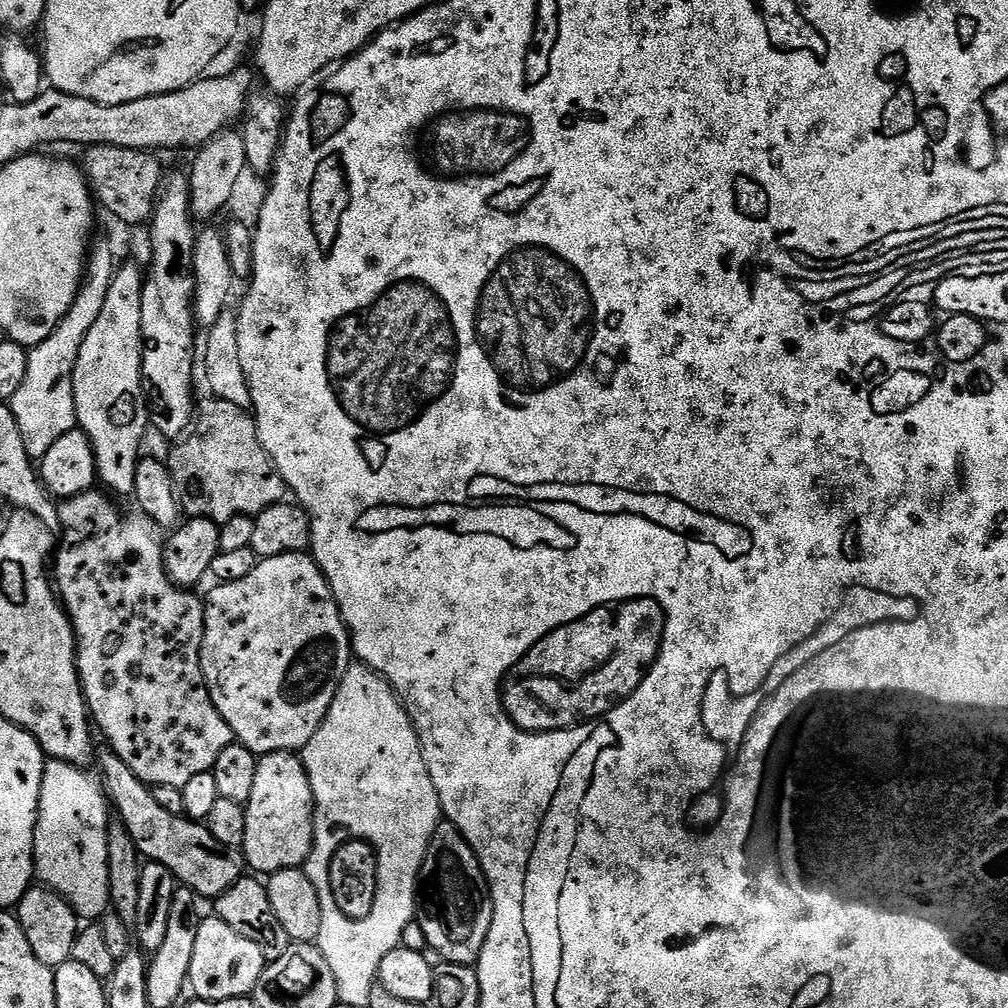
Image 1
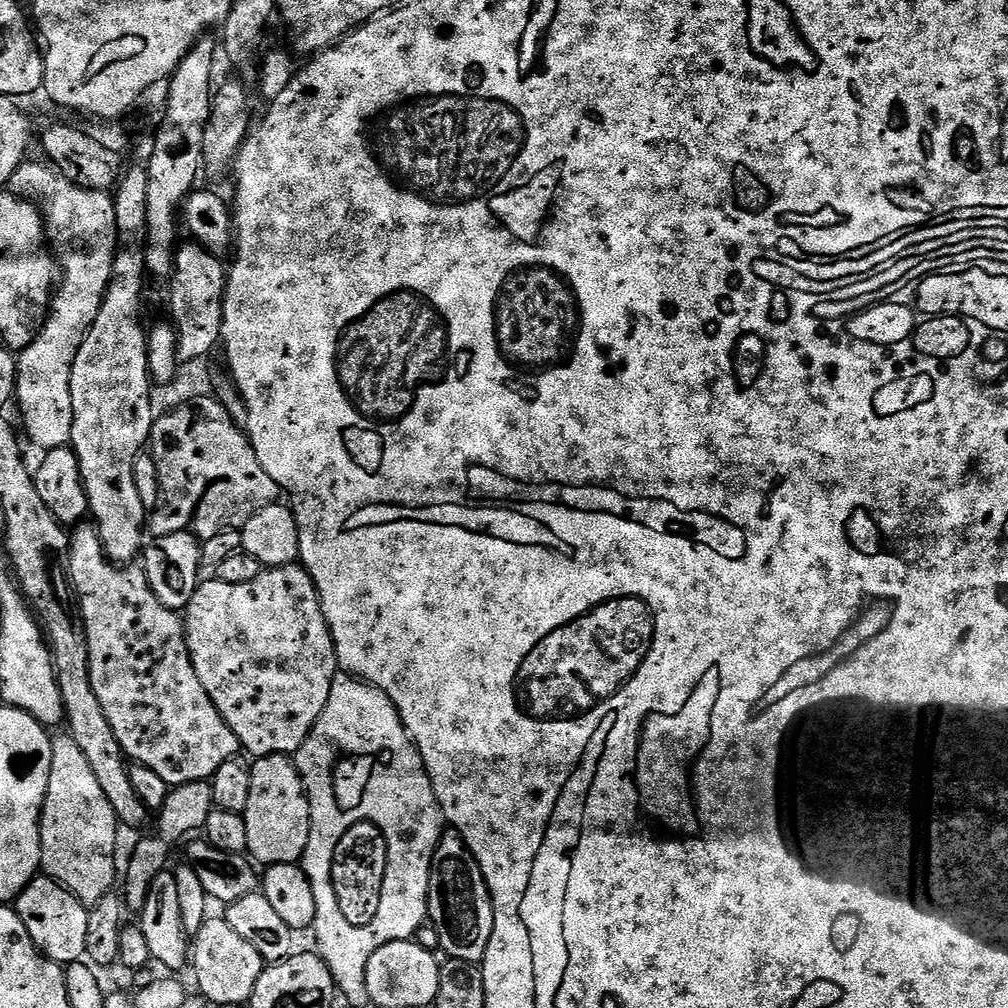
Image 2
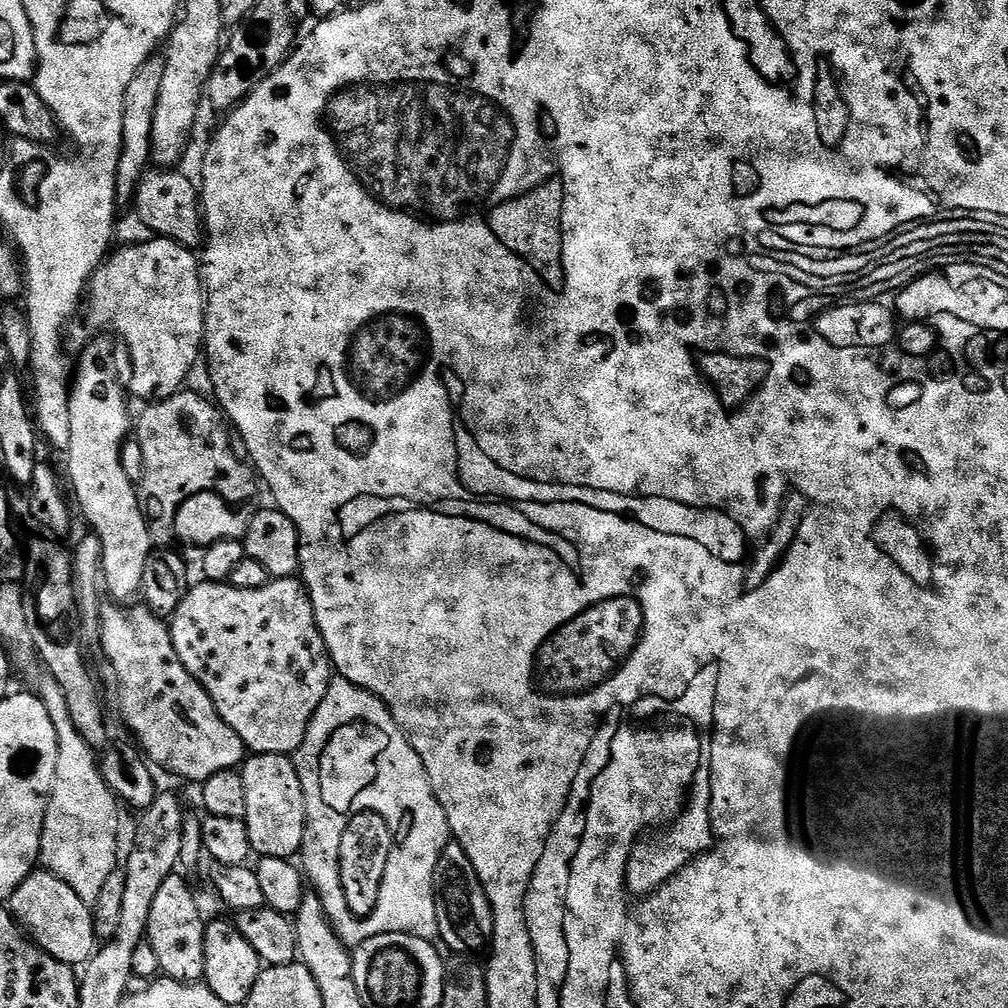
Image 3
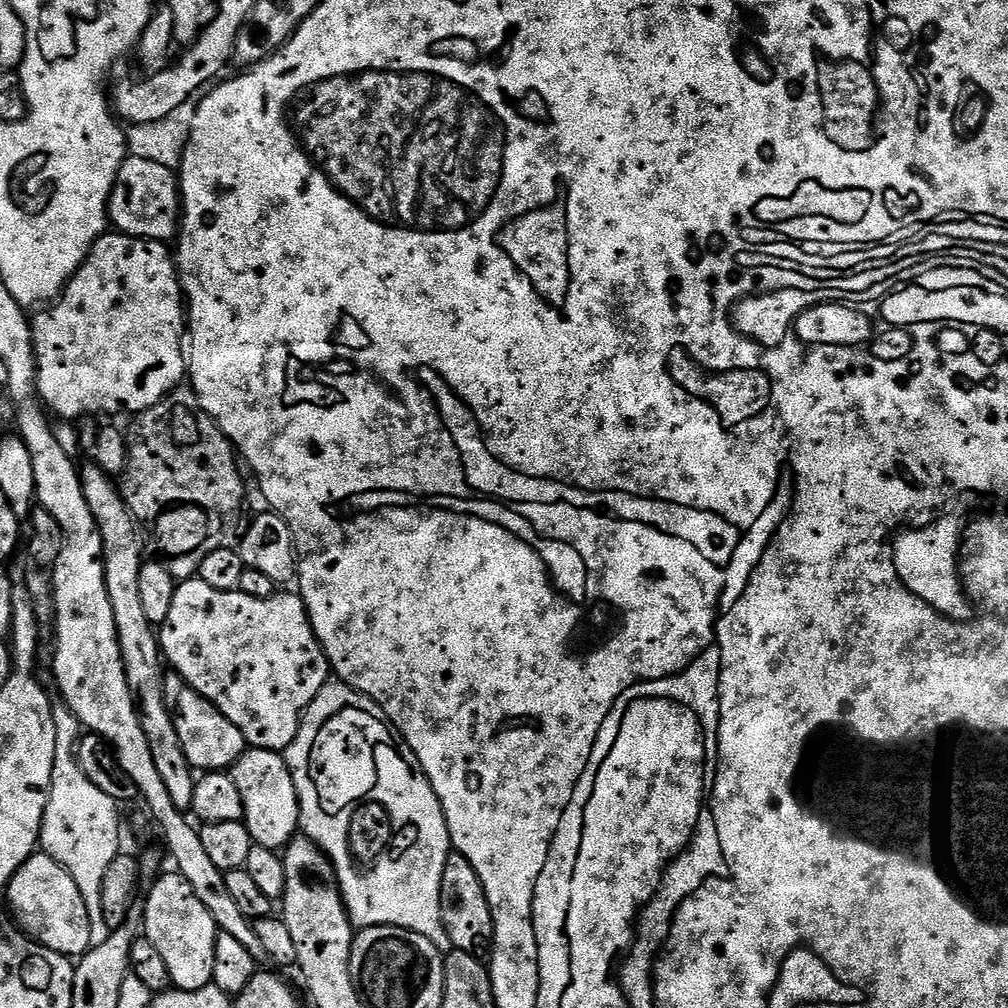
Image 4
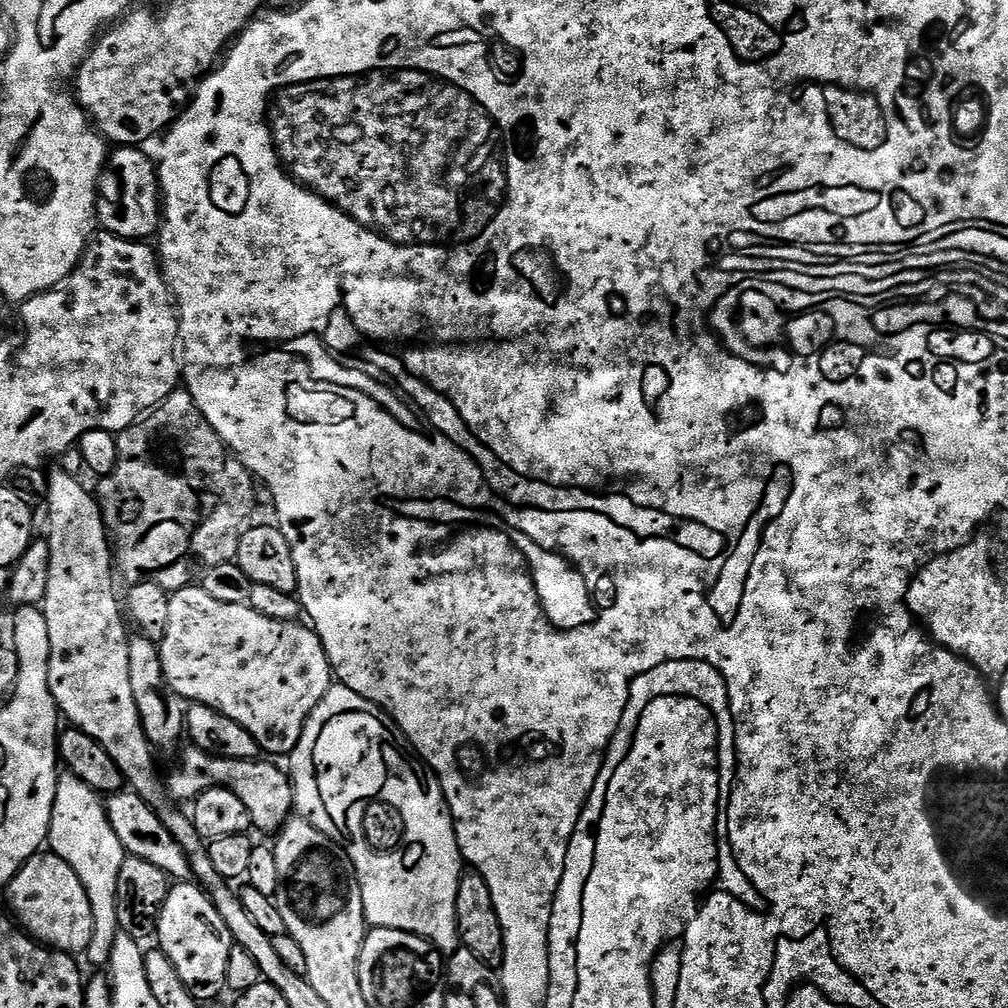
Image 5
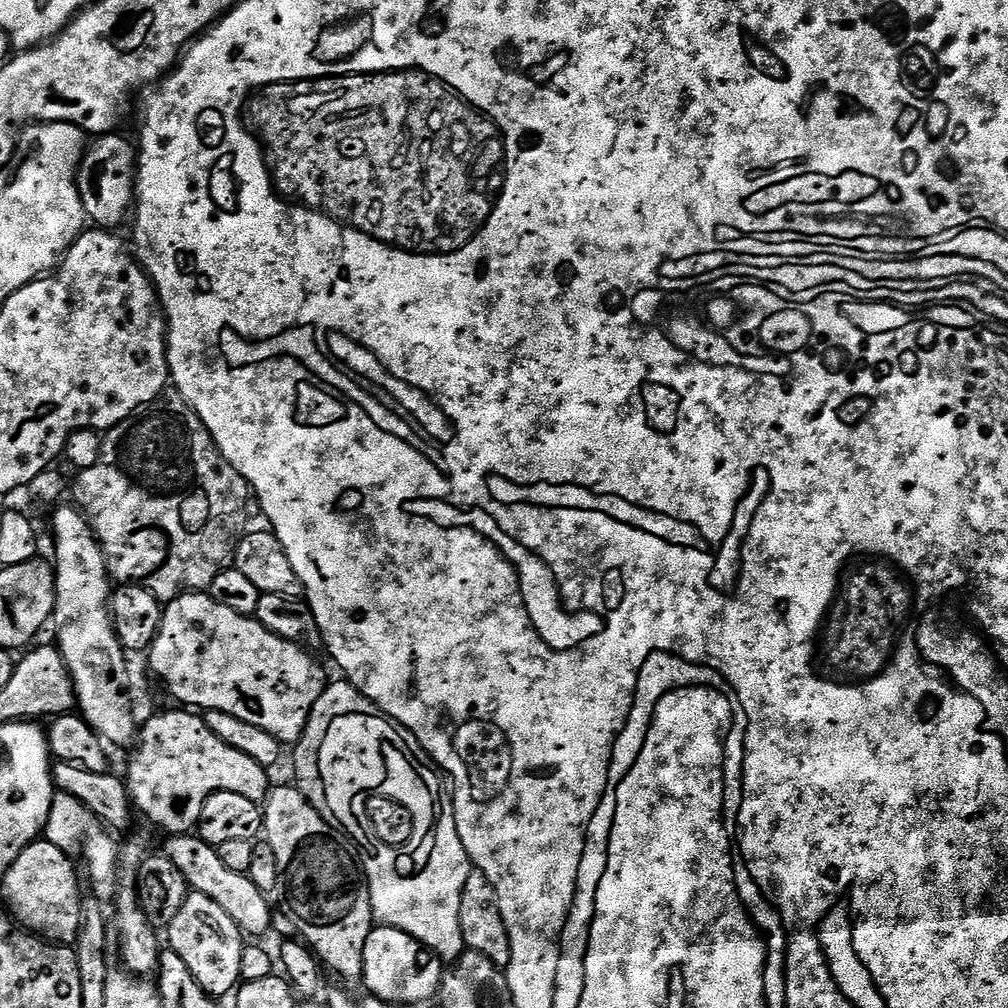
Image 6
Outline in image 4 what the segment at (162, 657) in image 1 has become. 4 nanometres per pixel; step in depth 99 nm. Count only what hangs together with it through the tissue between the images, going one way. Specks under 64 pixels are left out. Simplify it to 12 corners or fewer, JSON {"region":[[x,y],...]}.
{"region":[[165,675],[182,750],[201,773],[231,769],[246,750],[230,723],[180,676]]}

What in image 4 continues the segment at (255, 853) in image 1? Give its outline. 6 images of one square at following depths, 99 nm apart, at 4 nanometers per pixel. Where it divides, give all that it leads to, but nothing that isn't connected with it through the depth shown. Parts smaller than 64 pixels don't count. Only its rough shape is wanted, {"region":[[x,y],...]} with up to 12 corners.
{"region":[[249,747],[230,775],[253,845],[287,849],[300,803],[283,755]]}

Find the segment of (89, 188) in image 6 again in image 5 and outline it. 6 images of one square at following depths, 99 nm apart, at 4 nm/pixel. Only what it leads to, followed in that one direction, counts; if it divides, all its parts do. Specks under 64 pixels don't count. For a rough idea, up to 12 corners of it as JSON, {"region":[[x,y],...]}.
{"region":[[109,155],[96,189],[103,231],[147,241],[162,223],[158,164]]}

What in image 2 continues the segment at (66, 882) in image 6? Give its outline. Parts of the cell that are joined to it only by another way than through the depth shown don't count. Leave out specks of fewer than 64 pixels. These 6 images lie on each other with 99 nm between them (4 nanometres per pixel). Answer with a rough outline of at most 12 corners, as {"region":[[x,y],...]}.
{"region":[[37,875],[14,901],[36,949],[85,959],[88,908]]}

